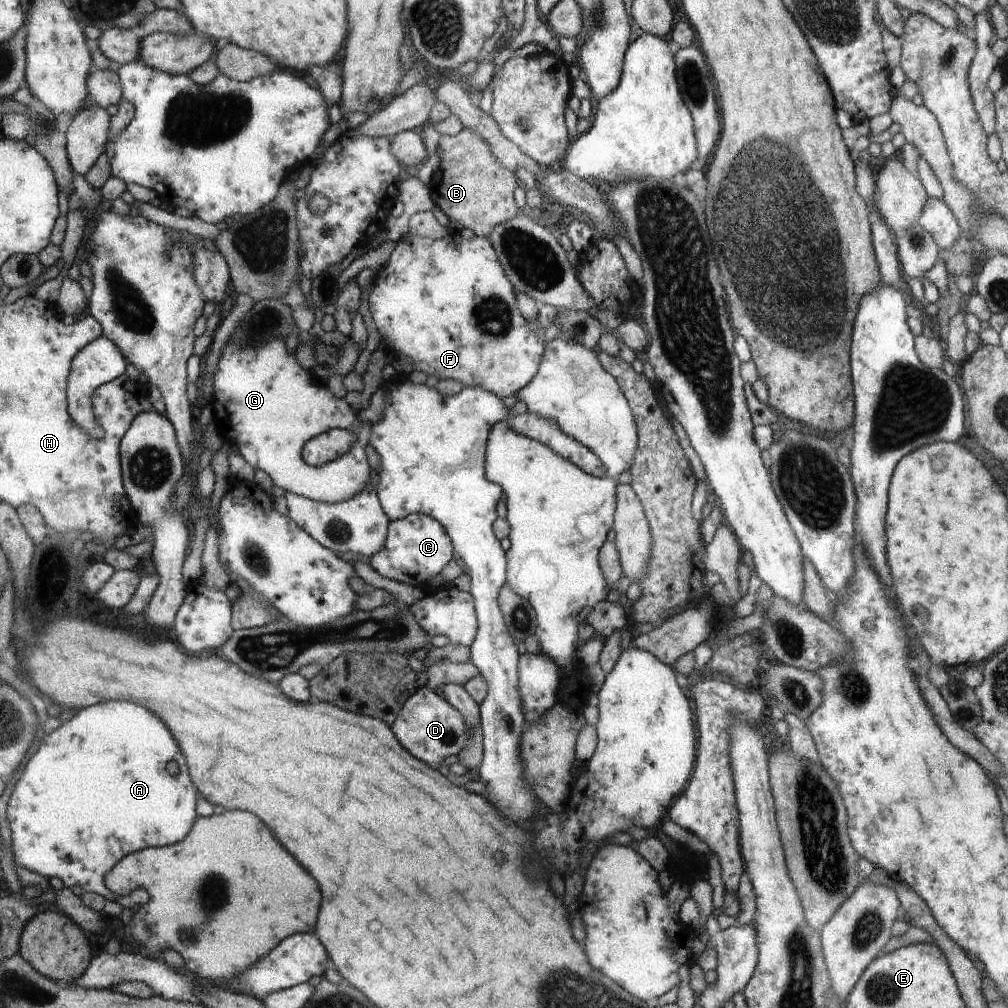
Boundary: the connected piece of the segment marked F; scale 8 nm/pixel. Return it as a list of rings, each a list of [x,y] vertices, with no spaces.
[[[408,232],[397,243],[394,250],[392,250],[390,259],[383,266],[380,266],[377,271],[373,272],[373,287],[370,290],[368,300],[369,316],[372,316],[372,320],[376,324],[376,330],[382,336],[382,342],[386,340],[384,343],[390,354],[396,356],[402,353],[410,358],[413,370],[422,371],[427,376],[434,375],[438,380],[455,380],[460,382],[463,387],[476,388],[476,386],[480,386],[480,388],[496,394],[501,399],[506,398],[506,396],[512,396],[518,390],[524,388],[538,372],[545,348],[544,330],[534,331],[532,324],[524,320],[524,317],[520,314],[515,290],[510,285],[510,282],[508,282],[508,278],[506,278],[498,258],[496,258],[496,252],[494,252],[489,238],[475,236],[474,238],[467,239],[462,237],[458,232],[452,232],[448,236],[444,236],[444,238],[432,239],[419,237]]]

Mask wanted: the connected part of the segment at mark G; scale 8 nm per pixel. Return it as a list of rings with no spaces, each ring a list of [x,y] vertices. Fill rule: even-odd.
[[[272,340],[266,344],[260,344],[258,350],[240,350],[234,342],[230,342],[224,348],[219,362],[214,368],[213,394],[210,400],[213,416],[221,435],[234,446],[235,451],[244,457],[244,460],[254,469],[264,470],[272,480],[274,486],[280,486],[282,490],[315,500],[324,504],[338,504],[354,494],[358,494],[364,486],[368,486],[371,480],[372,468],[368,464],[366,447],[370,445],[370,424],[364,424],[352,416],[352,410],[344,400],[338,400],[334,394],[330,394],[324,386],[316,386],[306,370],[298,366],[294,356],[288,356],[285,341]],[[340,428],[350,430],[356,434],[356,442],[348,450],[348,454],[335,457],[332,462],[322,466],[310,466],[301,457],[304,443],[316,435],[327,430]]]

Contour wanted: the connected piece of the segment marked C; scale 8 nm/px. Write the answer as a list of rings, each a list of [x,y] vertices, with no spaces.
[[[412,513],[395,521],[389,521],[387,537],[382,550],[370,557],[370,566],[390,580],[420,587],[427,580],[440,574],[454,558],[454,547],[446,531],[437,520],[425,514]]]

